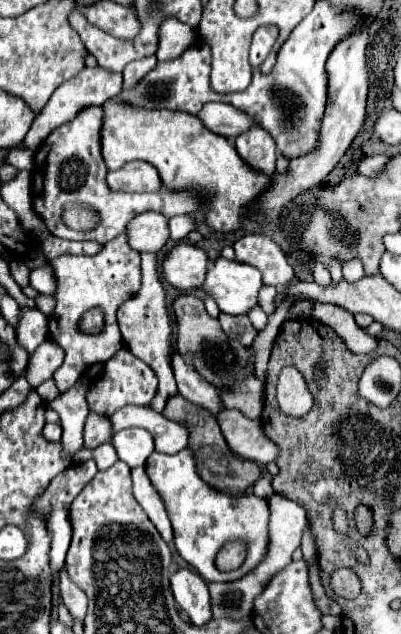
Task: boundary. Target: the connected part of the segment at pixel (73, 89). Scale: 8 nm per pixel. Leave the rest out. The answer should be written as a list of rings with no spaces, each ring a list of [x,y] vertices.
[[[85,67],[81,73],[77,73],[77,77],[65,81],[59,89],[55,89],[53,97],[47,101],[45,109],[41,109],[41,113],[35,117],[27,137],[25,137],[25,147],[37,151],[41,147],[41,143],[45,141],[45,137],[59,125],[63,125],[65,121],[71,121],[81,109],[85,109],[85,105],[103,105],[107,99],[113,99],[121,93],[121,83],[123,77],[121,73],[109,73],[107,69],[101,67]]]

